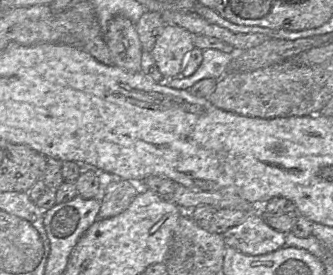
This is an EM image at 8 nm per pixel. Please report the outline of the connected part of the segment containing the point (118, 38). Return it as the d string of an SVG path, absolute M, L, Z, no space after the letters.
M116 16L103 33L113 65L129 72L139 72L142 47L135 25L125 17Z

